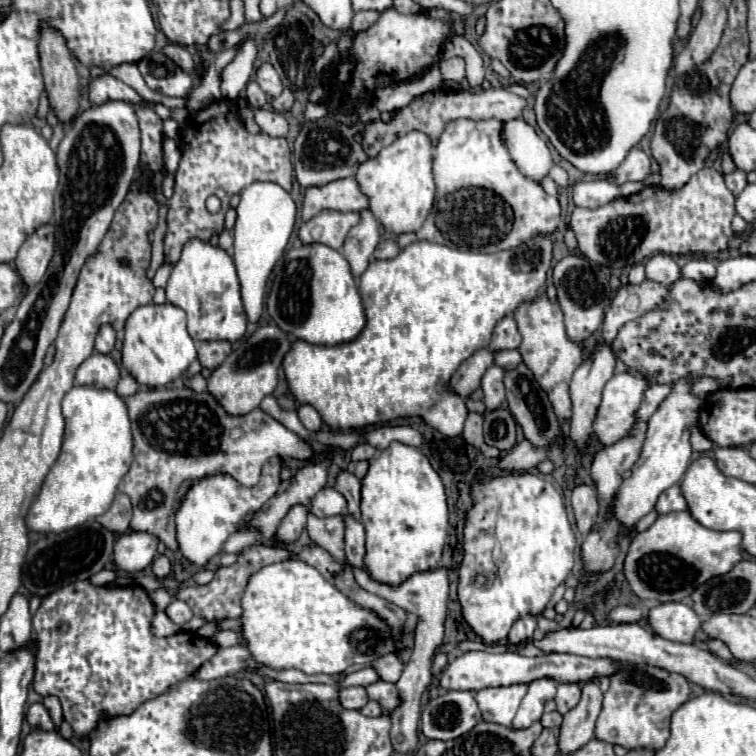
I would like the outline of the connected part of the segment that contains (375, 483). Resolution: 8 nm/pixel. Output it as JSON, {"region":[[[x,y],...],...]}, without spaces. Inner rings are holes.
{"region":[[[394,442],[370,460],[370,468],[362,478],[360,510],[366,528],[364,564],[372,580],[400,586],[416,572],[438,568],[448,538],[446,492],[438,472],[418,448]],[[430,556],[436,556],[436,566]]]}

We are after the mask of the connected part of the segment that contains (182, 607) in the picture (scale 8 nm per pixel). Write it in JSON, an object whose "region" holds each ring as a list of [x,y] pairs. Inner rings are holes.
{"region":[[[172,600],[172,604],[166,608],[166,614],[176,624],[184,624],[184,622],[188,622],[194,616],[190,606],[184,600]]]}

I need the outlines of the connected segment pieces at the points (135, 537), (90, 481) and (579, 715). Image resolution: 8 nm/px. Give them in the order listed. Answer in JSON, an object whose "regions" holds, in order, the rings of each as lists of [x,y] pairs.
{"regions":[[[[126,532],[114,544],[114,564],[124,572],[140,572],[152,564],[158,540],[144,532]]],[[[74,386],[62,400],[62,412],[66,418],[62,452],[26,516],[28,528],[44,534],[60,534],[104,514],[134,458],[128,408],[116,390]]],[[[594,680],[582,682],[580,702],[564,714],[560,726],[560,752],[568,754],[588,744],[594,736],[594,722],[602,708],[602,690]]]]}

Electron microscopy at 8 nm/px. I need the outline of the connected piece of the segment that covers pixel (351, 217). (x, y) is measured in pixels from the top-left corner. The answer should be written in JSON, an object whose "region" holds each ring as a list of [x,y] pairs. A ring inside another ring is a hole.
{"region":[[[322,210],[312,220],[304,222],[298,236],[302,244],[324,242],[338,250],[344,244],[344,238],[352,226],[360,220],[358,212],[336,212],[336,210]]]}

